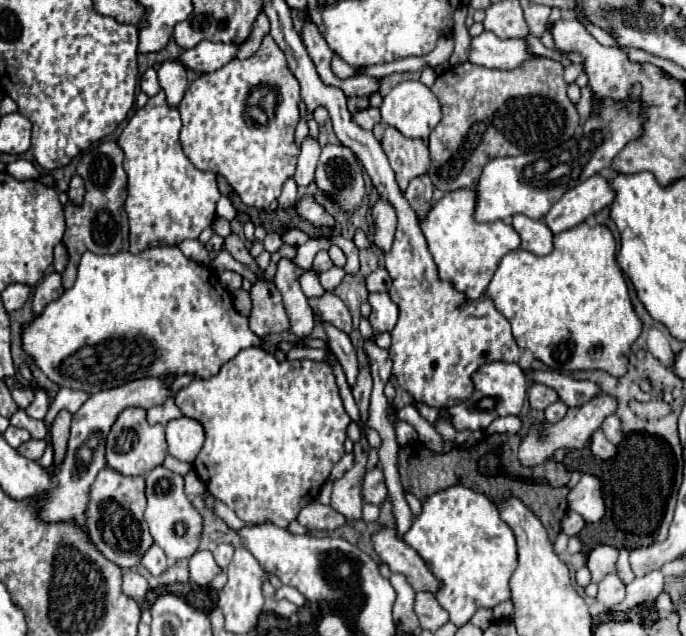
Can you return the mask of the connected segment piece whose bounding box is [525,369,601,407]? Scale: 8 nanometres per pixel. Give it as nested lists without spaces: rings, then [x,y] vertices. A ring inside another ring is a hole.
[[[525,369],[525,373],[531,377],[533,383],[541,383],[541,385],[551,387],[567,407],[577,407],[579,403],[587,403],[587,399],[593,399],[595,395],[601,393],[599,387],[595,387],[595,383],[575,381],[569,375],[563,375],[557,371]]]

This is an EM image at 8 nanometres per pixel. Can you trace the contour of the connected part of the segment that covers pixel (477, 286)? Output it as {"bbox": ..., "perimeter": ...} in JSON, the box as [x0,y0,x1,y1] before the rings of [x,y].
{"bbox":[421,189,521,301],"perimeter":[[[457,189],[437,201],[431,207],[427,219],[421,223],[421,231],[439,269],[439,279],[451,283],[453,289],[463,293],[467,301],[477,301],[485,293],[499,259],[511,251],[517,251],[521,245],[519,233],[509,223],[477,223],[475,205],[475,189]]]}

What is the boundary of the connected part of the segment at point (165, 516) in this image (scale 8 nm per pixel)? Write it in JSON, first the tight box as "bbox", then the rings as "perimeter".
{"bbox":[145,465,203,561],"perimeter":[[[159,465],[145,475],[145,481],[147,481],[145,521],[149,525],[149,531],[155,539],[155,543],[165,551],[165,555],[169,559],[175,559],[175,561],[189,559],[199,547],[201,531],[203,531],[203,517],[185,495],[183,477],[179,473],[169,471],[167,467]]]}

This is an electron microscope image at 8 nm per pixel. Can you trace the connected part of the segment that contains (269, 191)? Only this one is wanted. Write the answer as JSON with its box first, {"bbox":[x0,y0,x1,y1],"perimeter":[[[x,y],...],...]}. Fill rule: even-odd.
{"bbox":[177,35,299,209],"perimeter":[[[265,35],[253,57],[245,61],[231,59],[219,71],[203,73],[189,85],[177,107],[183,121],[179,133],[183,153],[197,169],[223,175],[245,205],[267,209],[269,203],[281,195],[283,183],[295,173],[295,163],[299,157],[299,145],[295,145],[299,99],[299,83],[295,75],[291,75],[283,51],[277,47],[271,35]]]}

